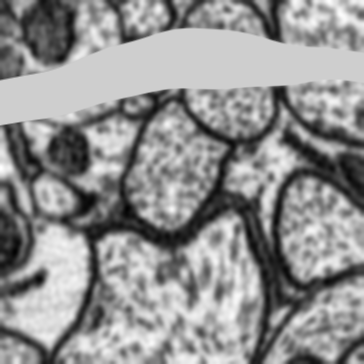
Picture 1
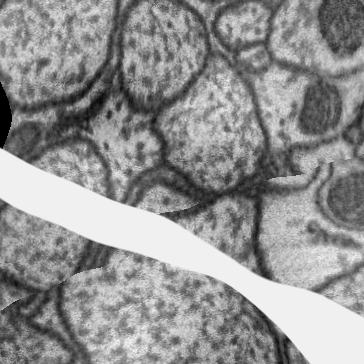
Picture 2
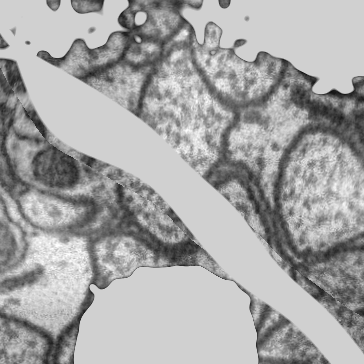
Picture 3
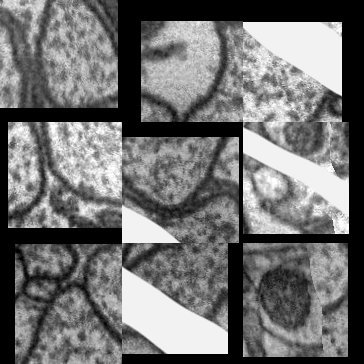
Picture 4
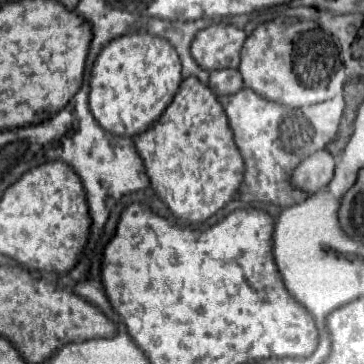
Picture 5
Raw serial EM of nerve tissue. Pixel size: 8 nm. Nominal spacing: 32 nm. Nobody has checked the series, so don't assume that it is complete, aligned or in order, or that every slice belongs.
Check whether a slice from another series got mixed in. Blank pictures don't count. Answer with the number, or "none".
none

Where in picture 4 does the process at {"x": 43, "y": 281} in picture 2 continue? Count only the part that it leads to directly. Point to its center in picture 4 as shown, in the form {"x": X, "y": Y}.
{"x": 80, "y": 56}

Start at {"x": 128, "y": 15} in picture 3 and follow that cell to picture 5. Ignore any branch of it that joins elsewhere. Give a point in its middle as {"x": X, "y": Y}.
{"x": 218, "y": 47}

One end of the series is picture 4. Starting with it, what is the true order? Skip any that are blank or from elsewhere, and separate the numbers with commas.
4, 5, 1, 3, 2

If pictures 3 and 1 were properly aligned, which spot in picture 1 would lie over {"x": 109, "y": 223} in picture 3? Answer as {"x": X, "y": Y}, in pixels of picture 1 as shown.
{"x": 112, "y": 216}

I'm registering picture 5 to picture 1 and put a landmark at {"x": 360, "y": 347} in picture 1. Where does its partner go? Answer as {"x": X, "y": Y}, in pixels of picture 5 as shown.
{"x": 3, "y": 342}

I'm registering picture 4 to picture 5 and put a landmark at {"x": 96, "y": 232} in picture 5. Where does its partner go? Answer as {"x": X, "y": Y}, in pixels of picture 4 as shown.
{"x": 35, "y": 53}

